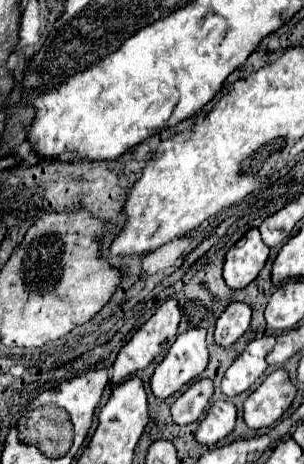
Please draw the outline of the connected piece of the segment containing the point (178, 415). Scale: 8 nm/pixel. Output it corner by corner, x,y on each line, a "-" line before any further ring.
198,380
182,396
178,396
178,400
172,404
172,408
170,408
172,420
180,426
196,422
200,418
200,414
204,412
210,398
212,398
212,382

